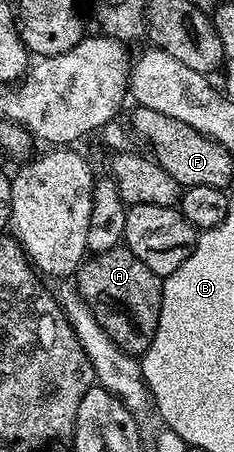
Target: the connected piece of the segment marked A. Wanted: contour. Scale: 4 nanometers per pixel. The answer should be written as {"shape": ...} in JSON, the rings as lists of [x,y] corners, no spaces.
{"shape":[[[118,246],[90,255],[82,263],[75,273],[75,285],[83,302],[90,307],[95,321],[106,332],[111,342],[115,343],[123,351],[128,352],[133,357],[140,357],[151,346],[151,338],[155,338],[155,330],[159,322],[159,310],[161,309],[161,286],[162,277],[157,276],[131,250],[124,246]]]}

